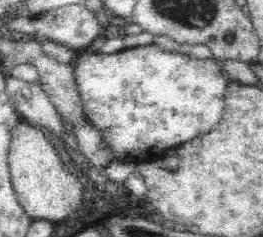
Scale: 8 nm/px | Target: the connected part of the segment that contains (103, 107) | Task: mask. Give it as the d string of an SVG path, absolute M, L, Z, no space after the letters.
M155 43L113 54L94 53L87 48L85 54L77 58L73 72L85 119L101 133L102 141L112 152L112 160L128 163L161 158L165 150L177 149L187 141L211 132L221 121L226 88L231 81L223 70L223 61L196 59L183 50L168 51Z

